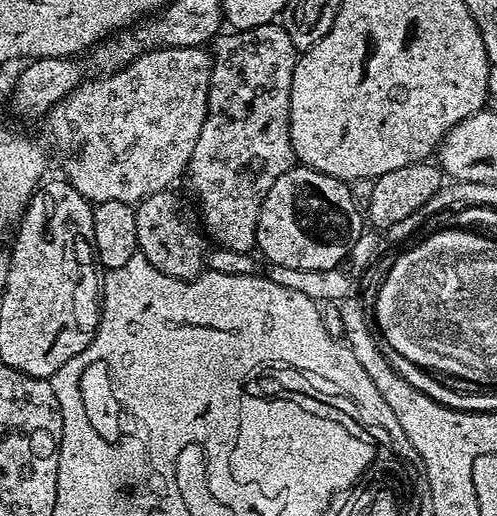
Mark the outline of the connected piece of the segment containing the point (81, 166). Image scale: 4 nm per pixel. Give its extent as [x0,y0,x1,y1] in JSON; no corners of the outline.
[47,47,213,205]

